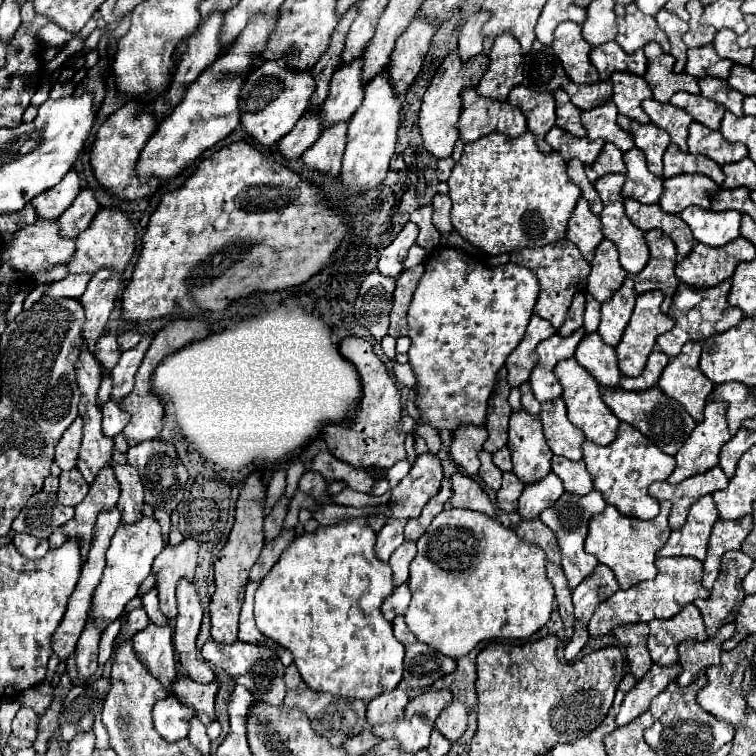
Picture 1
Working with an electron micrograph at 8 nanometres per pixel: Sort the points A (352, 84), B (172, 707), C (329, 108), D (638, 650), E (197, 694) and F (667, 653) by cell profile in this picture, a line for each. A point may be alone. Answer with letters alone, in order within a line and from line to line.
A C
B
D
E
F

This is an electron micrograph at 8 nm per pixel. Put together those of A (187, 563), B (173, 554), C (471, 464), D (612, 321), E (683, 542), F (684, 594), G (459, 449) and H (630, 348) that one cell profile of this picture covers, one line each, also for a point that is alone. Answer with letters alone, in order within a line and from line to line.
A B
C G
D
E
F
H

